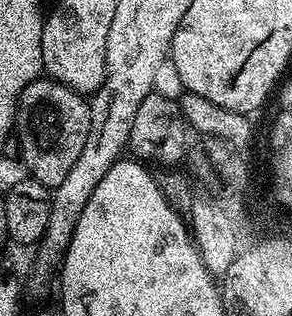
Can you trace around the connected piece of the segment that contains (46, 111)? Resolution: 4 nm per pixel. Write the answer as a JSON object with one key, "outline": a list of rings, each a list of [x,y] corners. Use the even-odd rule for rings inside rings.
{"outline":[[[40,76],[23,88],[16,111],[16,142],[18,138],[29,177],[51,188],[64,184],[72,164],[76,164],[84,144],[88,144],[89,131],[90,102],[83,95],[49,76]]]}

